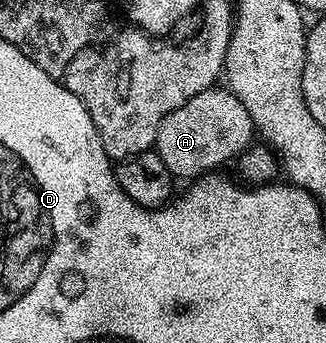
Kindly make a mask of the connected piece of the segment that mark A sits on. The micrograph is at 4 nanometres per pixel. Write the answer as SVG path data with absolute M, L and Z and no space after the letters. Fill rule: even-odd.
M215 86L200 90L200 94L188 98L180 110L172 110L172 114L160 122L153 151L158 153L174 177L197 178L221 169L221 164L228 163L230 159L231 163L255 140L256 129L248 110L244 110L244 102L240 102L229 88Z

